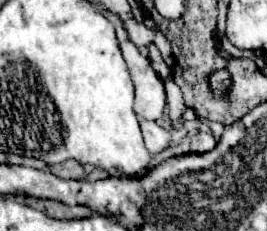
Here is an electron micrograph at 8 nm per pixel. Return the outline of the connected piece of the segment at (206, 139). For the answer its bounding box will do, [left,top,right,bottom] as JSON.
[190,132,216,152]

